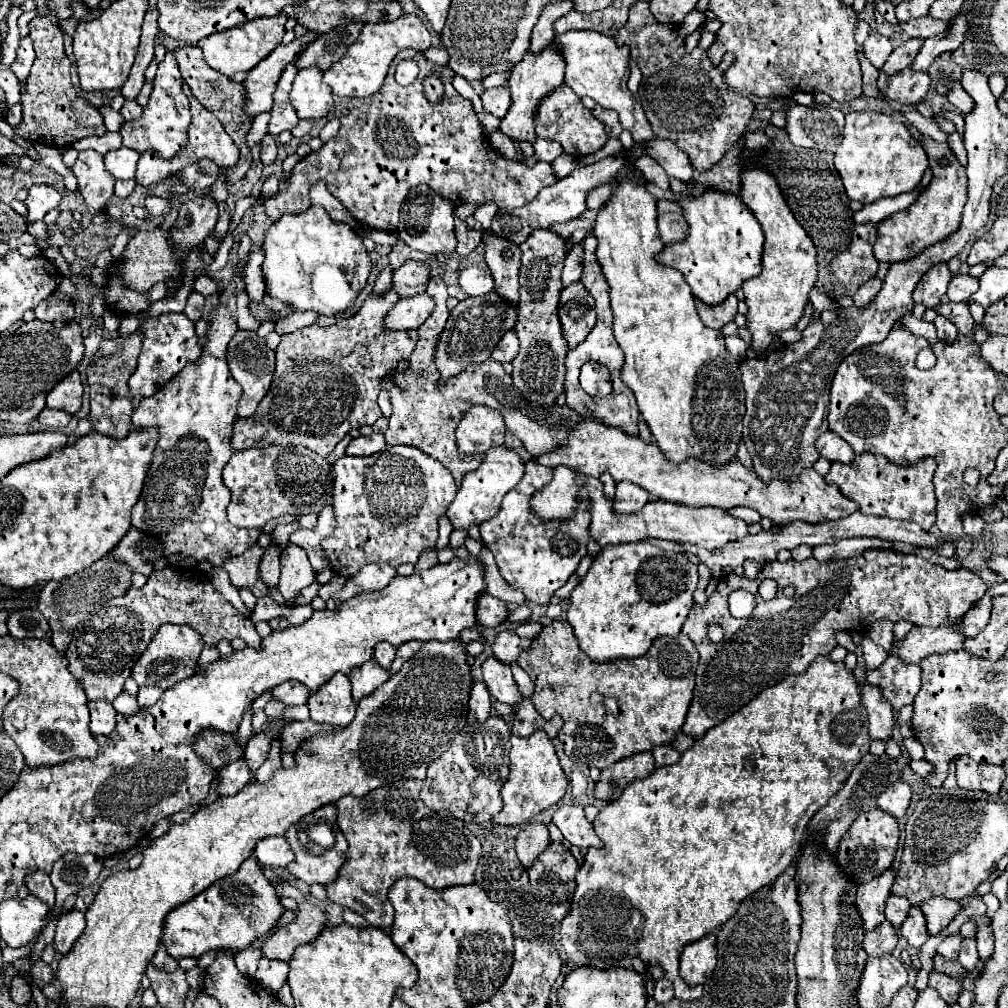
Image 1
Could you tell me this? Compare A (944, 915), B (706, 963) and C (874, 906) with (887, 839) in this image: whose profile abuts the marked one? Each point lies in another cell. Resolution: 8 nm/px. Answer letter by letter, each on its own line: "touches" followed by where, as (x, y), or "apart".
A: apart
B: apart
C: touches (876, 876)

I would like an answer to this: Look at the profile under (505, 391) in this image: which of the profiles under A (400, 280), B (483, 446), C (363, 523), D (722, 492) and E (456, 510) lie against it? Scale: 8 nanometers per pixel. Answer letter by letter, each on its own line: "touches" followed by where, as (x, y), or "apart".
A: touches (427, 282)
B: touches (462, 419)
C: touches (428, 455)
D: touches (561, 441)
E: touches (472, 470)

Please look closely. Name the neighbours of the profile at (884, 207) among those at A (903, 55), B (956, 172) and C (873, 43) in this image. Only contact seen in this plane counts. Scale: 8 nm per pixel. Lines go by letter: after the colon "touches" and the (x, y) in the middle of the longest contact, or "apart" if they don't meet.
A: apart
B: touches (903, 209)
C: apart

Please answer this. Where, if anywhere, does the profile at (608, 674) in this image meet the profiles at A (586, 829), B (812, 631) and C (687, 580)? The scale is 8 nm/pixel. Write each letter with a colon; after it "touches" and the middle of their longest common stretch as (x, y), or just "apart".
A: apart
B: touches (695, 677)
C: touches (612, 659)

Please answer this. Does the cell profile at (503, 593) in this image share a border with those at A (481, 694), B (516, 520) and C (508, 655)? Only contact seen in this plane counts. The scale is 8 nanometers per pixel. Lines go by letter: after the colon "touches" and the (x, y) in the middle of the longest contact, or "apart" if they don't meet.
A: apart
B: touches (502, 575)
C: apart

